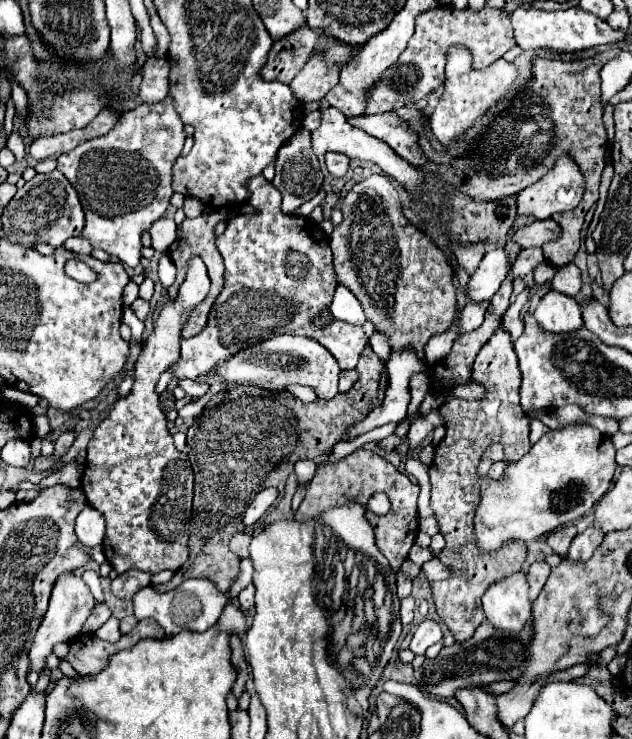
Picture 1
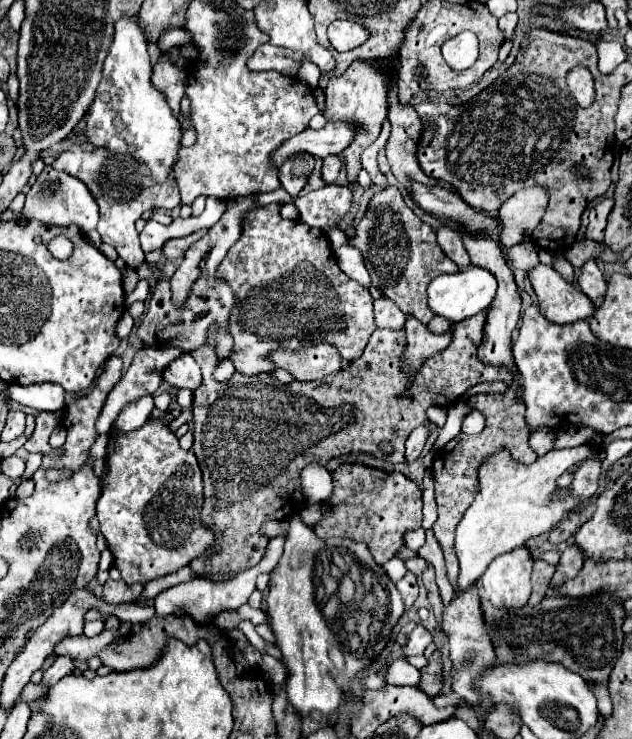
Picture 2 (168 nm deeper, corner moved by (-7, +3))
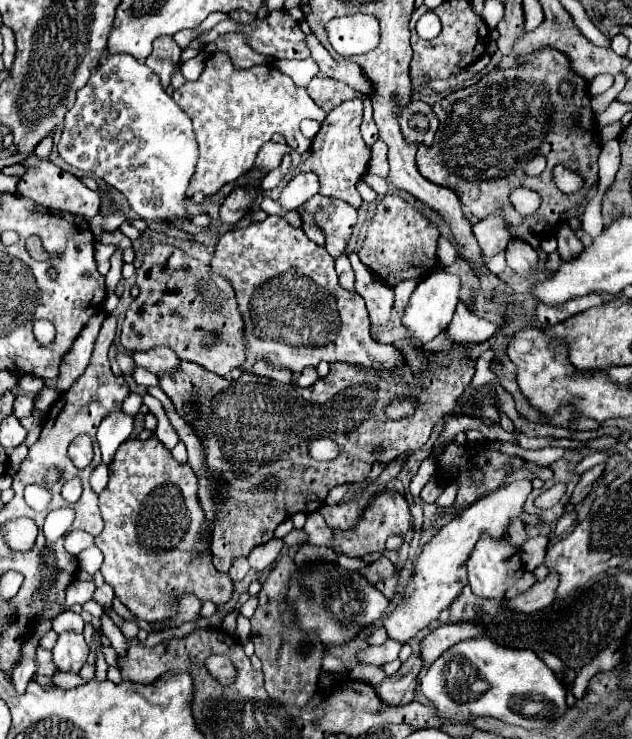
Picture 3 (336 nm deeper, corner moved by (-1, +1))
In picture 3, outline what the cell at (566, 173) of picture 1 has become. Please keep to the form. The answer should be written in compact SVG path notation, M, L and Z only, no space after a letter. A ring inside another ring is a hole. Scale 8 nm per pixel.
M491 215L479 223L473 225L473 235L479 243L479 249L483 253L483 259L489 259L501 251L505 251L507 239L511 237L509 231L503 225L501 215Z

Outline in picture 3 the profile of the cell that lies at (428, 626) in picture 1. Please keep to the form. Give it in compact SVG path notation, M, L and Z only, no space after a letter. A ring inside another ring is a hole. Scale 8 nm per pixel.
M387 639L383 645L361 649L357 653L357 661L361 665L383 665L383 663L395 661L397 655L399 655L399 649L401 649L401 643L397 643L393 639Z

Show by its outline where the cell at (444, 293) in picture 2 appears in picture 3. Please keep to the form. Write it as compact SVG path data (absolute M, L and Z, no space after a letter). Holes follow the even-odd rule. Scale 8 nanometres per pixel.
M433 271L427 275L427 279L421 279L417 289L411 293L401 317L401 325L407 329L409 337L425 345L449 325L457 301L459 301L459 279L447 271Z

